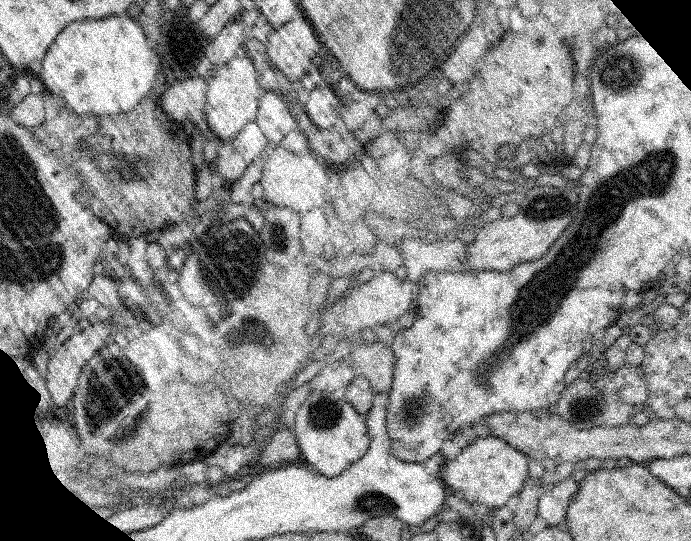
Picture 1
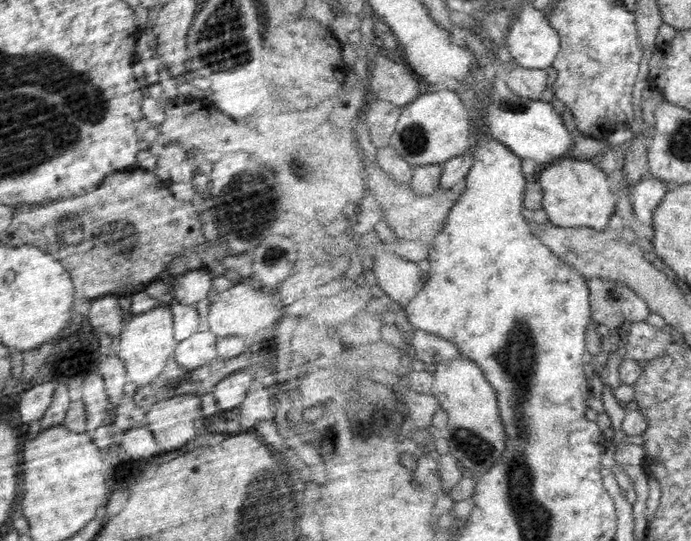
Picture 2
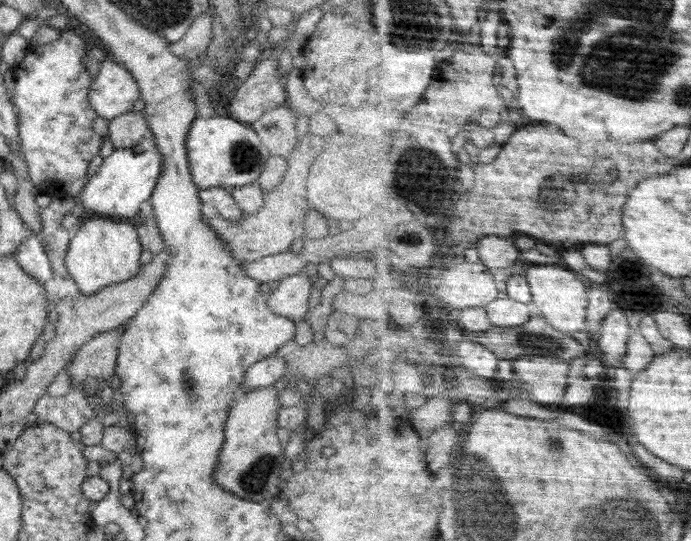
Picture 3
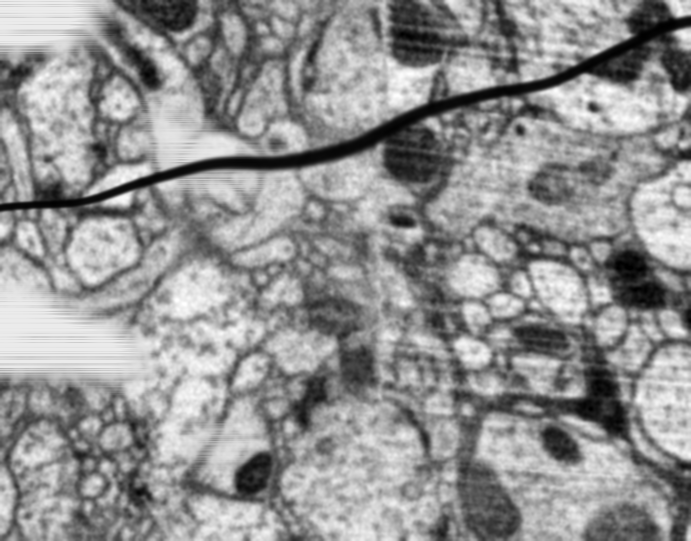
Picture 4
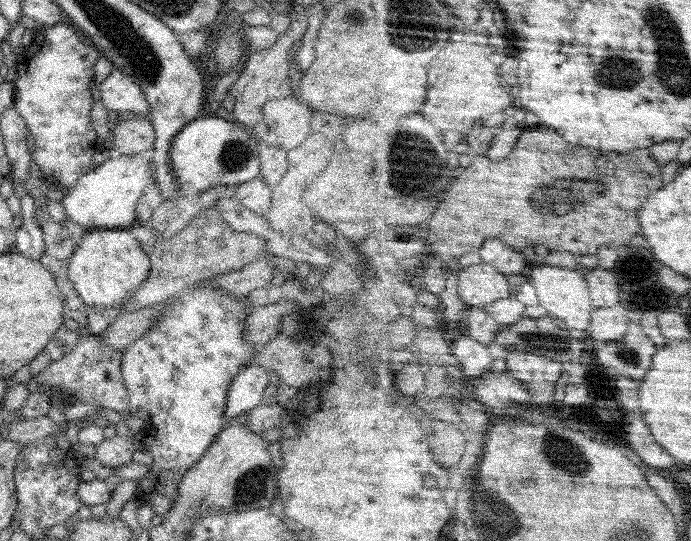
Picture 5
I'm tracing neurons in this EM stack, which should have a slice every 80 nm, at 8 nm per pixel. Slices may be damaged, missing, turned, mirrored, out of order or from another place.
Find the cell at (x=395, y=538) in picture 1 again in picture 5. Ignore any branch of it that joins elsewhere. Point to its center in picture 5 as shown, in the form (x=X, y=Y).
(x=134, y=135)

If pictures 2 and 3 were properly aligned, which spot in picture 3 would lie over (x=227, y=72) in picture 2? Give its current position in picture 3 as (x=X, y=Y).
(x=415, y=51)

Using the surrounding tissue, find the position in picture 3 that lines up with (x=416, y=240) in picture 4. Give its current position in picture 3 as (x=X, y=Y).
(x=420, y=255)

